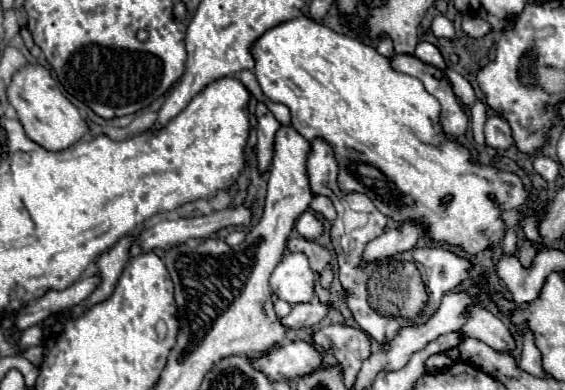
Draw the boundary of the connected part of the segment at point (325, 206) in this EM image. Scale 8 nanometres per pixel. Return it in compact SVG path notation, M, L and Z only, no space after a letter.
M315 194L313 200L311 200L311 210L313 210L313 212L319 212L319 214L325 216L327 220L335 220L335 208L333 208L333 202L331 202L331 198L327 198L327 196Z

